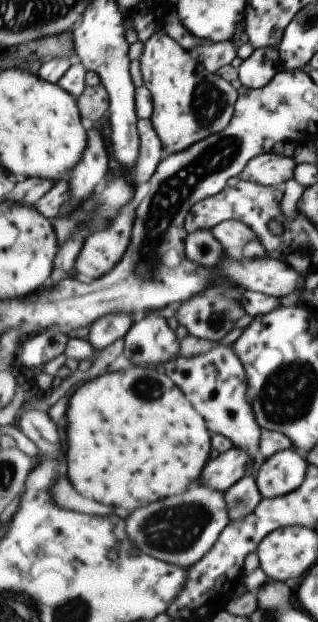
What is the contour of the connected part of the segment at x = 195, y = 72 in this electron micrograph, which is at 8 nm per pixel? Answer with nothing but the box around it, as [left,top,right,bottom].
[139,31,239,157]

